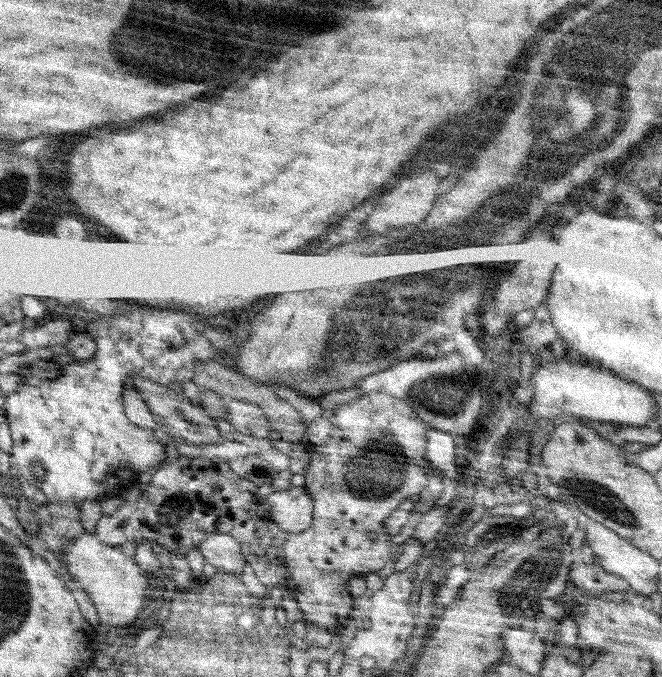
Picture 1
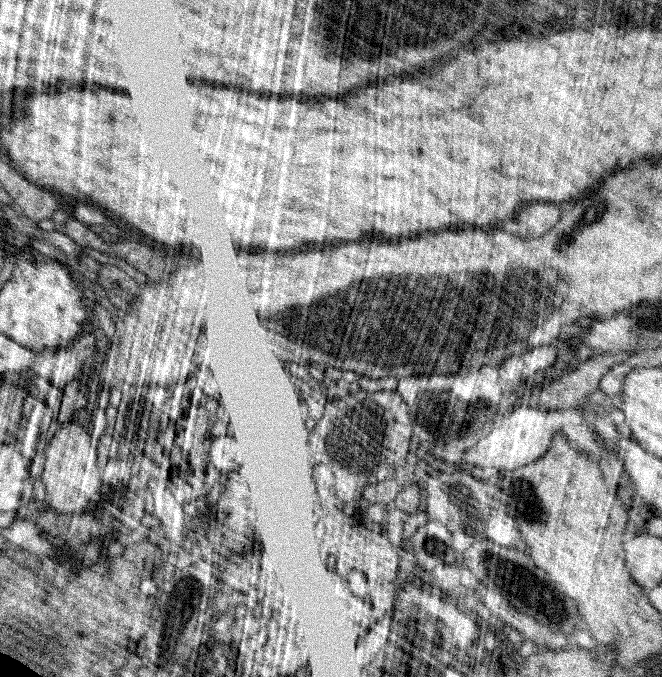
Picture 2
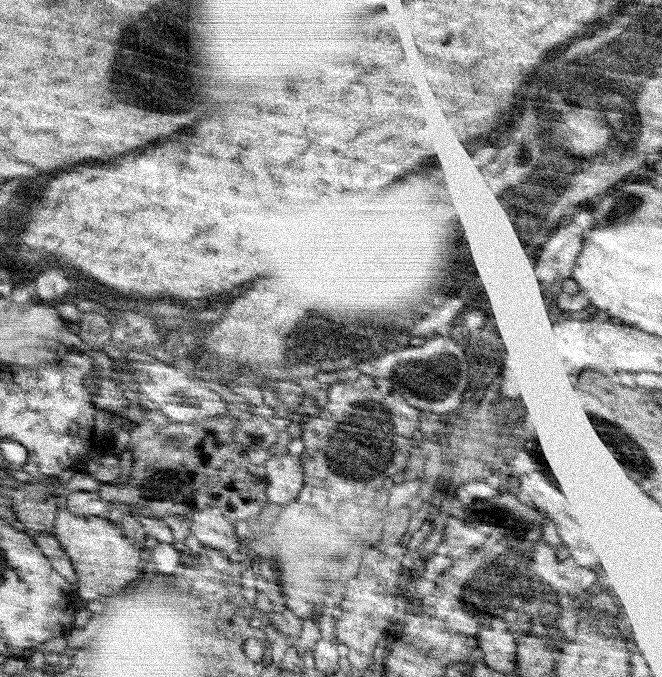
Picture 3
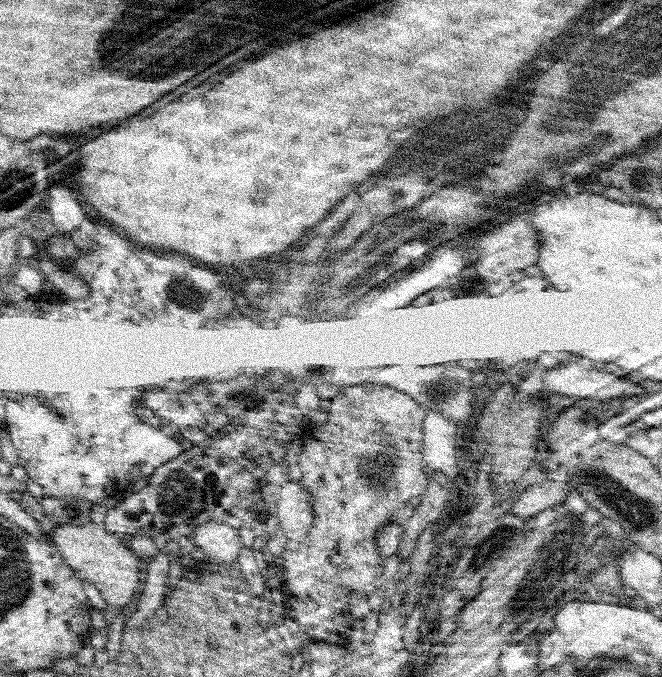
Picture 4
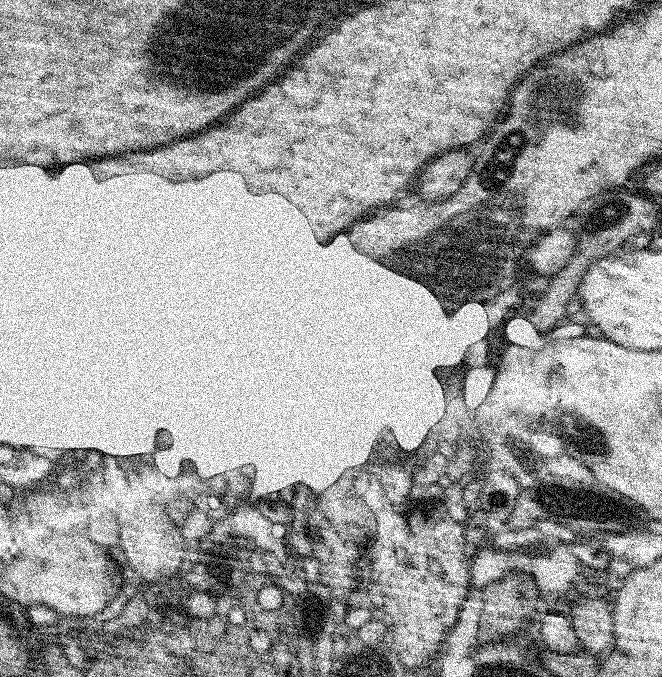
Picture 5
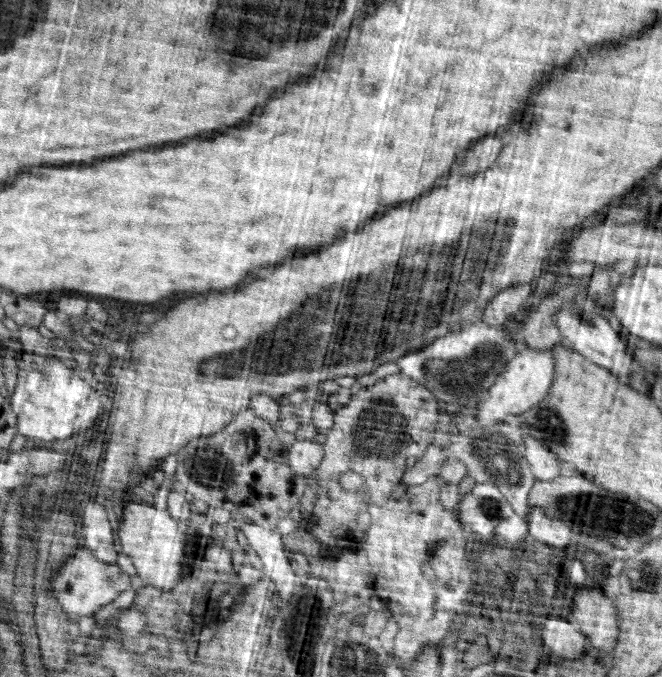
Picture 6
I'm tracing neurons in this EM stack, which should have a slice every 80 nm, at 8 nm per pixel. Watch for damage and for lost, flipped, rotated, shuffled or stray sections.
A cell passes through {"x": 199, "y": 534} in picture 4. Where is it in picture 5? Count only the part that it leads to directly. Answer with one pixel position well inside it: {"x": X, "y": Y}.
{"x": 248, "y": 522}

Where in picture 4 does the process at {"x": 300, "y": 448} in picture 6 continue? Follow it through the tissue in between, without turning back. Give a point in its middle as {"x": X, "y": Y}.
{"x": 290, "y": 503}

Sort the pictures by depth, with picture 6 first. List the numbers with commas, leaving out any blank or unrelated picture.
6, 2, 5, 3, 1, 4

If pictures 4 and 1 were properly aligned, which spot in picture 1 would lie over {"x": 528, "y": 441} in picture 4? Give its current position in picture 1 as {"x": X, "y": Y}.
{"x": 526, "y": 455}

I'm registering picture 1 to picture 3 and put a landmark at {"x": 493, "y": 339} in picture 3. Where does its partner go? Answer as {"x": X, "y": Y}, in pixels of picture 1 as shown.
{"x": 513, "y": 354}

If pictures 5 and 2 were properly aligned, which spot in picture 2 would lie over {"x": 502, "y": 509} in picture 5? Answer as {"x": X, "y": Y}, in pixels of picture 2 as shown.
{"x": 436, "y": 552}

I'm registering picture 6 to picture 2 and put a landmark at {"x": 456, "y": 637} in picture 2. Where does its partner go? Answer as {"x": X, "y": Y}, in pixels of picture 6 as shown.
{"x": 538, "y": 585}

